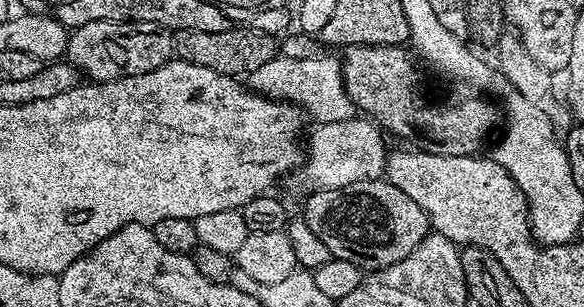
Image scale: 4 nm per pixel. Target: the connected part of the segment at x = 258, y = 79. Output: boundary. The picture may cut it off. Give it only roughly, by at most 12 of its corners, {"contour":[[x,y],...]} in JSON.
{"contour":[[275,56],[244,82],[315,123],[356,114],[337,57]]}

